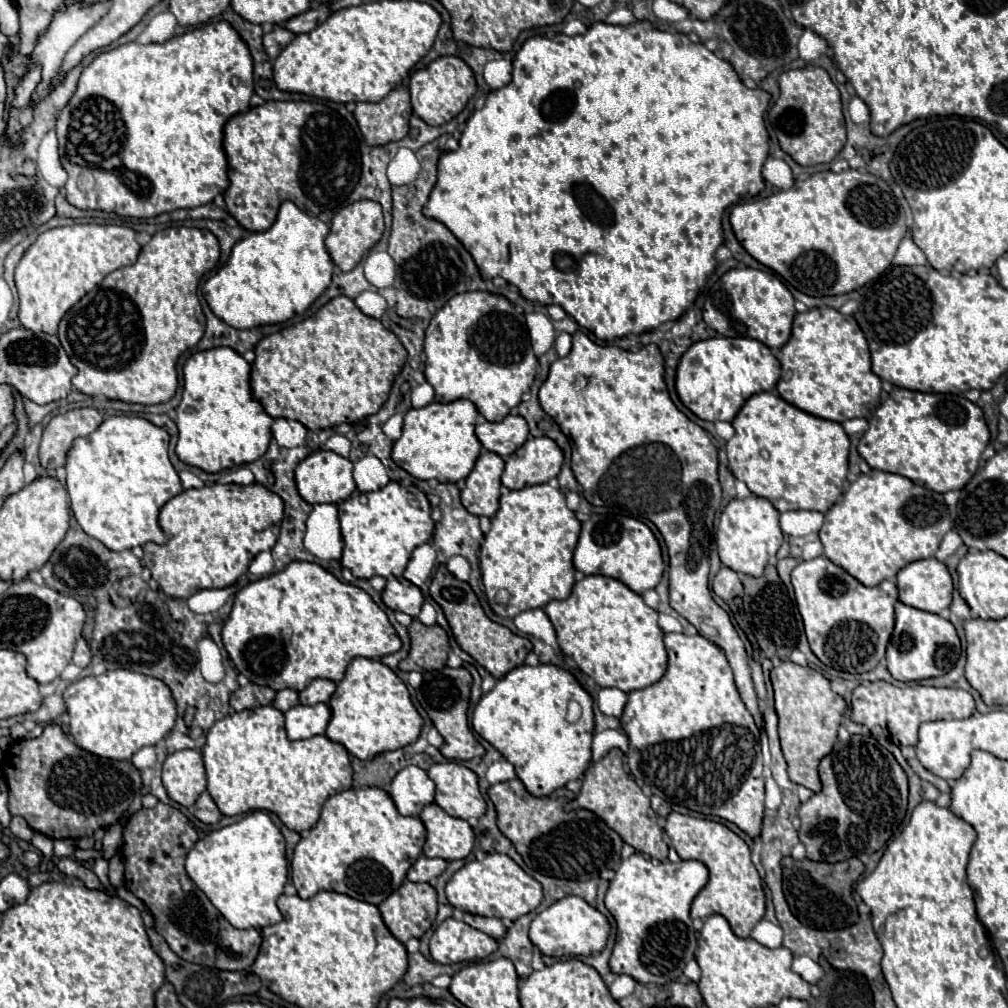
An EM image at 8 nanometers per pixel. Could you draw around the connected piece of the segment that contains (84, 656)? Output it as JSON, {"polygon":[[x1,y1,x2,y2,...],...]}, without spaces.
{"polygon":[[80,638,78,642,76,642,76,648,74,648,74,660,72,660,76,666,80,666,80,668,86,668,88,664,90,664,90,648,88,648,88,644,86,644,86,640,84,638]]}

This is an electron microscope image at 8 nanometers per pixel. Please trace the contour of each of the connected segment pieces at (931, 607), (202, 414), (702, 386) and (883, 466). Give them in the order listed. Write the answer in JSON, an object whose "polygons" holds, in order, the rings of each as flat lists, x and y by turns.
{"polygons":[[[936,558,916,560,904,566,896,576,896,586,900,602,924,612,938,614,952,602,952,578,948,568]],[[210,348,204,352,192,354,186,364,184,364,184,392,182,400,176,408,176,426,178,426,178,444,176,444,176,454,178,458,188,464,196,466,208,474,220,472,226,468,242,466,248,462,258,460,268,444,270,444,270,426,274,418,270,418,264,408,252,400,250,392,250,364,232,348]],[[716,336,716,338,700,340,700,342,692,344,692,348,688,348,688,352,684,352,684,356,680,358,680,364,676,368,676,392,682,400,682,404,690,412,694,412,698,418,708,420,708,422,716,422,716,420,732,422,732,418,738,414,742,404,752,394,774,390,778,378,780,378,780,362,772,356,768,346,764,346,762,342,758,342,754,338]],[[896,388,876,408,858,452,870,468,902,474,934,492,964,488,980,464,990,432,982,410,962,394,924,394]]]}

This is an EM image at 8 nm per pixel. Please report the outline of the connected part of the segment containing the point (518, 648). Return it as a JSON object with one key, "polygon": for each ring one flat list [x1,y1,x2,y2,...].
{"polygon":[[444,564,438,566,438,570,436,570,434,578,432,578,430,596,432,596,434,602,442,608,442,612,444,612,444,616,446,616,450,628,452,628,452,634,454,634,458,646,460,646,464,652,468,652,468,654,470,654,484,670,488,670,496,680,502,678,502,676,504,676,506,672,510,672,512,668,524,664,524,658,526,658,528,652,532,650,530,640,528,640,528,638,522,638,522,636,516,636,516,634,512,634,506,626,500,626,500,624,496,624,496,622,492,622,492,620,484,614,484,610,482,610,482,606,480,606,480,602,478,602,474,590,470,588,470,584,468,584,468,582,462,582,462,580,456,580,456,578,446,570]]}

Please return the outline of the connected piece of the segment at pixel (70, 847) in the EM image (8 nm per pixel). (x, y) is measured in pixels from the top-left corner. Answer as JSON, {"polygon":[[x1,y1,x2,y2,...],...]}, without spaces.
{"polygon":[[54,840,54,854,58,858,72,856,74,850,76,850,76,842,74,840]]}

